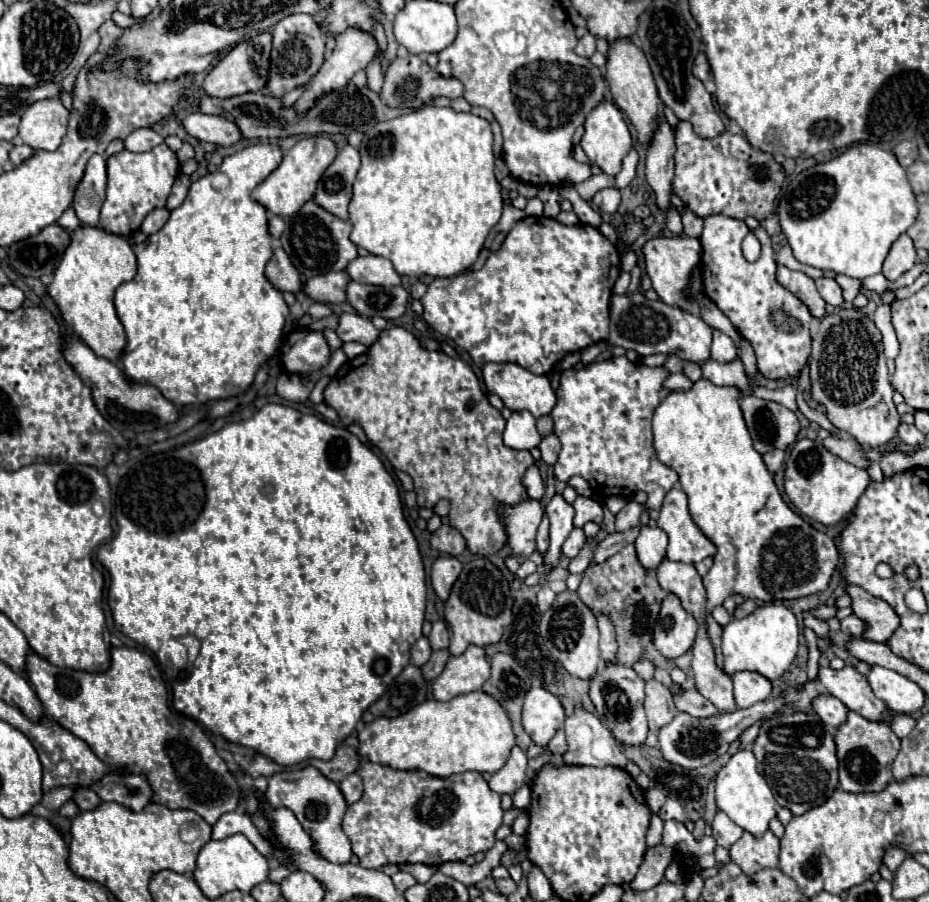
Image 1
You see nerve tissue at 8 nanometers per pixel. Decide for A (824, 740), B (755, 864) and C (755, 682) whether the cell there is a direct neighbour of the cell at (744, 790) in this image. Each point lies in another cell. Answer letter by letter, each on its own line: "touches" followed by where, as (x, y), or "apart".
A: touches (763, 777)
B: touches (755, 836)
C: apart

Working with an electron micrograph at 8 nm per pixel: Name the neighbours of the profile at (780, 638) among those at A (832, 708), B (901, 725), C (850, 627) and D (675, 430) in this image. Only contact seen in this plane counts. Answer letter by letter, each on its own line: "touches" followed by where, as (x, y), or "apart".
A: apart
B: apart
C: apart
D: touches (771, 601)

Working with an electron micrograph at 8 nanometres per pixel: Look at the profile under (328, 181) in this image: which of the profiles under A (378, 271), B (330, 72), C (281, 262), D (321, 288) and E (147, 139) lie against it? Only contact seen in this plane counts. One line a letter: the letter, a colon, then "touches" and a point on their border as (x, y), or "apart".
A: apart
B: apart
C: apart
D: apart
E: apart

